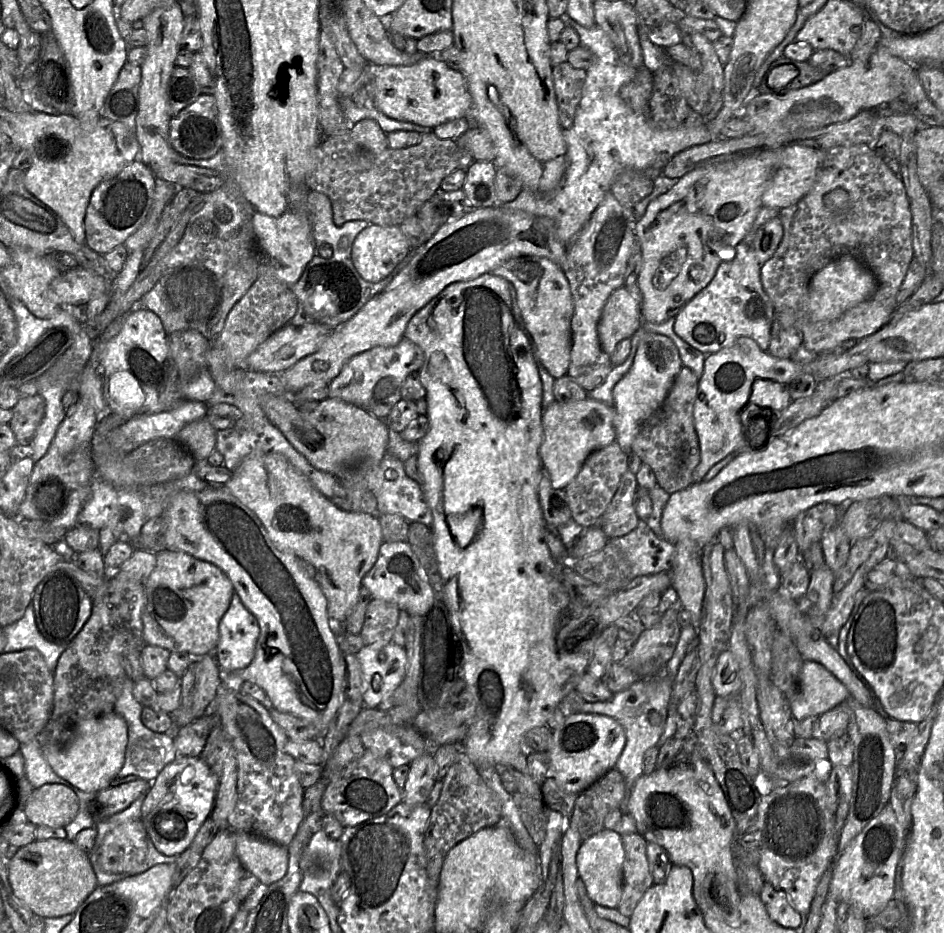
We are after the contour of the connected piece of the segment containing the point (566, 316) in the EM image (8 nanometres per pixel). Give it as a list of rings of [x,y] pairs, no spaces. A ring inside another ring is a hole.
[[[522,255],[507,260],[491,273],[504,278],[514,288],[523,329],[532,351],[538,351],[542,364],[555,379],[566,376],[571,359],[574,305],[568,280],[561,267],[543,256]]]

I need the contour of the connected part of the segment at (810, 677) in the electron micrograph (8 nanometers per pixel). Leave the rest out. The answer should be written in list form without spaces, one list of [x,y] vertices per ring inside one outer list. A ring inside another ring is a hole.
[[[804,661],[798,674],[799,691],[789,701],[794,719],[819,717],[850,696],[847,687],[825,666]]]

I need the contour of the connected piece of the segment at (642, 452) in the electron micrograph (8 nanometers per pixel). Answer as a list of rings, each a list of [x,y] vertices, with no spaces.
[[[682,366],[662,406],[646,422],[632,443],[632,452],[652,468],[658,485],[669,494],[691,486],[693,473],[701,462],[700,442],[694,421],[697,392],[697,377],[691,369]]]

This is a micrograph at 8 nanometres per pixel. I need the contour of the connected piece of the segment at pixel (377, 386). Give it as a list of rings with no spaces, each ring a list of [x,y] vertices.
[[[404,337],[395,346],[376,346],[364,352],[353,356],[342,368],[340,373],[329,383],[329,397],[342,400],[346,403],[355,405],[368,411],[369,407],[376,406],[376,404],[391,405],[388,413],[391,413],[393,407],[401,400],[402,386],[405,379],[412,372],[418,372],[424,361],[422,349]]]

